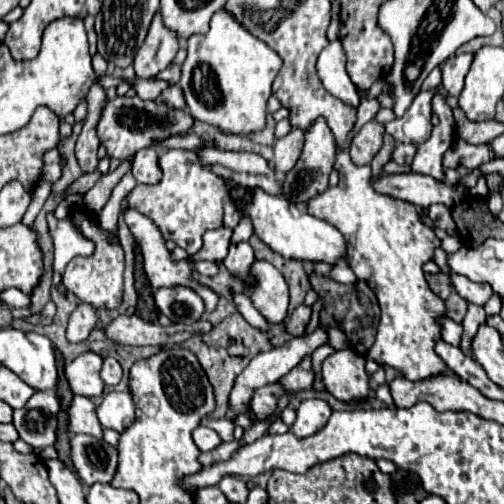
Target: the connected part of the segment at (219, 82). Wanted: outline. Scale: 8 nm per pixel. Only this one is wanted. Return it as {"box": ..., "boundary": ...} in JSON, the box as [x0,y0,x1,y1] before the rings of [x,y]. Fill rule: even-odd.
{"box":[179,8,279,134],"boundary":[[[221,8],[213,14],[207,34],[189,36],[187,60],[181,66],[179,84],[195,120],[213,124],[229,134],[247,134],[265,126],[265,102],[271,96],[271,84],[279,68],[279,54]]]}

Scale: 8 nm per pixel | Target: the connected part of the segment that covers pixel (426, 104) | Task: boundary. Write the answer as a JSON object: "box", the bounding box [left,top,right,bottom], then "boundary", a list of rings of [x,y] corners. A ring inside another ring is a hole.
{"box":[383,84,443,146],"boundary":[[[443,84],[433,90],[419,92],[403,118],[383,124],[385,132],[391,134],[397,142],[413,142],[415,146],[423,144],[431,130],[431,100],[439,92],[439,88],[443,88]]]}

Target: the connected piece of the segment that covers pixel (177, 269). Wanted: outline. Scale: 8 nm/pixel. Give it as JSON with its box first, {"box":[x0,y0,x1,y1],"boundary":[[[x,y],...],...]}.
{"box":[125,208,219,312],"boundary":[[[129,208],[129,210],[125,212],[125,222],[127,222],[127,226],[131,228],[135,240],[139,242],[139,248],[141,248],[141,254],[143,254],[145,274],[147,274],[151,286],[153,286],[153,288],[161,288],[161,286],[191,286],[191,288],[197,290],[199,296],[205,300],[207,312],[213,312],[215,306],[217,306],[217,302],[219,302],[219,296],[217,296],[213,290],[203,288],[203,286],[199,286],[199,284],[193,280],[193,276],[191,276],[191,266],[189,266],[187,260],[173,262],[173,260],[169,258],[169,250],[165,248],[165,240],[163,240],[163,236],[161,236],[161,232],[157,230],[157,226],[155,226],[147,216],[139,214],[139,212],[133,210],[133,208]]]}

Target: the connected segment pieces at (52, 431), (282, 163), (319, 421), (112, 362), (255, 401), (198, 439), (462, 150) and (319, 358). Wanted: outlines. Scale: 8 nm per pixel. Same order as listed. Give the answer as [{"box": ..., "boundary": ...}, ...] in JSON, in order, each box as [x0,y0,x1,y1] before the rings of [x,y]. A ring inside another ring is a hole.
[{"box":[13,392,57,448],"boundary":[[[35,392],[27,404],[13,414],[13,424],[19,430],[21,440],[33,448],[53,446],[57,440],[57,392]]]},{"box":[273,128,305,174],"boundary":[[[295,128],[287,136],[283,136],[281,140],[275,142],[275,146],[273,146],[273,150],[275,150],[273,162],[275,162],[277,172],[287,174],[295,166],[295,162],[301,156],[301,150],[303,150],[303,140],[305,140],[305,132]]]},{"box":[291,400,331,438],"boundary":[[[305,400],[297,408],[297,420],[291,426],[291,432],[299,438],[313,436],[315,432],[319,432],[319,428],[323,428],[323,424],[327,424],[329,416],[331,408],[325,400]]]},{"box":[101,356,121,386],"boundary":[[[107,356],[103,362],[103,370],[101,370],[101,378],[107,386],[117,386],[121,380],[121,366],[115,358]]]},{"box":[251,382,285,420],"boundary":[[[279,382],[275,384],[267,384],[263,388],[257,388],[253,392],[253,398],[251,398],[251,408],[257,416],[257,420],[265,420],[267,416],[271,416],[277,408],[277,400],[285,394],[285,390],[281,388]]]},{"box":[193,426,223,452],"boundary":[[[199,426],[199,428],[193,432],[193,440],[195,440],[195,444],[199,446],[201,452],[209,452],[209,450],[217,448],[217,446],[223,442],[221,436],[219,436],[215,430],[203,428],[203,426]]]},{"box":[443,140,495,170],"boundary":[[[457,140],[455,142],[455,148],[451,148],[445,158],[443,158],[443,166],[445,168],[457,168],[457,166],[465,166],[469,170],[485,164],[485,162],[491,162],[495,160],[495,152],[489,144],[483,144],[483,146],[475,146],[475,144],[467,144],[465,140]]]},{"box":[312,344,335,375],"boundary":[[[325,344],[325,346],[320,346],[315,350],[312,354],[312,369],[316,375],[319,375],[321,372],[321,364],[323,360],[327,358],[327,356],[333,354],[335,350],[329,346],[329,344]]]}]

